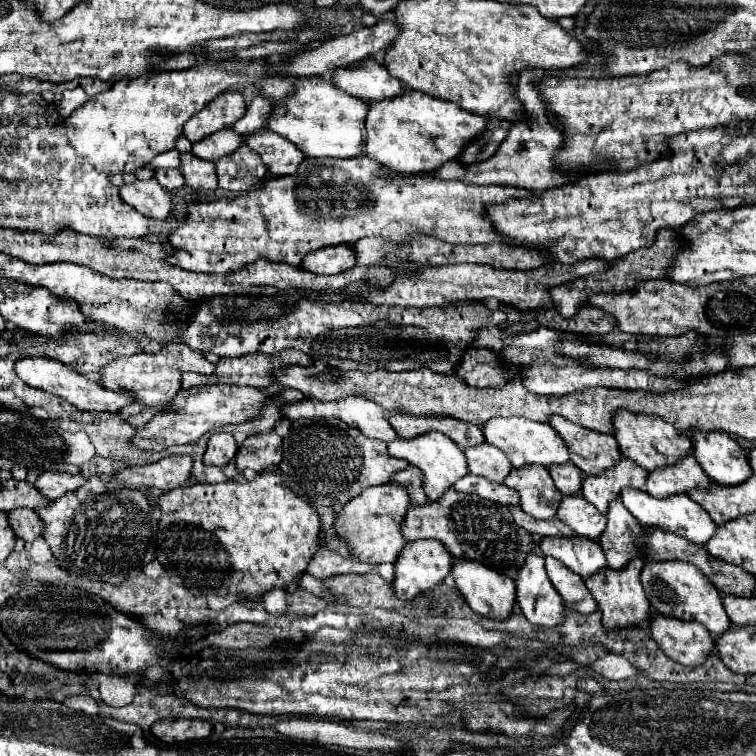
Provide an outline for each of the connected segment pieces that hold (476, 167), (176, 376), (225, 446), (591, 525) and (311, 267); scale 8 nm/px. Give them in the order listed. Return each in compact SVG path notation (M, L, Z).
M541 70L521 72L519 75L517 97L525 104L529 120L523 120L521 124L513 124L509 128L505 140L501 142L501 146L497 148L497 152L491 158L471 164L471 166L463 166L463 164L459 164L459 160L455 160L453 164L445 164L445 168L437 168L437 172L431 172L431 174L441 180L453 178L453 180L463 180L467 184L505 184L505 186L513 184L517 188L533 188L533 192L543 192L549 188L561 188L565 184L575 184L579 178L583 178L587 174L613 170L615 164L607 162L607 160L599 160L599 162L593 162L587 166L577 166L577 168L563 168L557 162L557 156L565 146L565 136L559 128L553 128L553 124L549 124L547 108L535 86L535 83L544 76L545 72L541 72Z
M173 344L169 348L163 348L159 354L135 354L125 356L119 360L113 360L101 370L101 384L117 390L117 392L129 392L135 400L155 408L155 410L169 410L171 400L181 390L181 374L183 372L199 372L199 374L213 374L215 364L211 364L205 356L201 356L195 350L189 350L187 344Z
M213 434L207 444L207 452L203 456L205 466L227 466L237 454L237 442L231 434Z
M581 494L563 496L557 518L563 524L571 526L579 536L591 540L597 540L607 524L607 518L601 512L597 512L597 508L589 504Z
M349 246L321 248L321 250L305 256L305 260L301 262L299 268L313 272L313 274L327 274L327 276L339 274L339 272L353 268L353 250Z

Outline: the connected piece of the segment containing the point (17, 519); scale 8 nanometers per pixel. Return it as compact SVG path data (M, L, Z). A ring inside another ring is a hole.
M15 508L7 512L7 520L13 532L27 542L33 542L35 538L41 536L41 520L37 520L31 508Z

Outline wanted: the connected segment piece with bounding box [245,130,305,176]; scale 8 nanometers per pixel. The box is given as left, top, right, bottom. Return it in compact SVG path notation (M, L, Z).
M269 130L249 134L245 144L263 158L265 166L275 176L293 174L297 170L297 166L301 164L301 160L305 158L301 152L297 152L297 148L293 148L293 144L289 144L289 140L277 136L275 132L269 132Z

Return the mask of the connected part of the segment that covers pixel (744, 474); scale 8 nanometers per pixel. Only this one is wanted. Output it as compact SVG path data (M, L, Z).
M691 432L693 456L719 486L737 486L753 476L747 452L721 432Z

